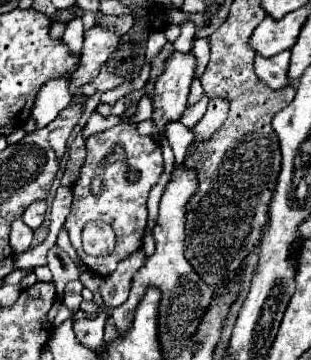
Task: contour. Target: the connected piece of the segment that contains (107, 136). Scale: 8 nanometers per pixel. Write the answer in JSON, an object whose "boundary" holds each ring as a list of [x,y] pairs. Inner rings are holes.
{"boundary":[[[130,105],[122,115],[120,123],[112,129],[94,133],[86,139],[86,161],[80,169],[78,181],[72,187],[74,201],[70,215],[64,223],[72,247],[78,251],[80,259],[88,265],[90,271],[96,275],[106,277],[116,269],[116,265],[122,261],[122,257],[128,257],[132,249],[138,249],[142,245],[142,231],[148,219],[146,211],[146,199],[150,189],[158,183],[158,179],[164,173],[164,161],[162,161],[162,149],[152,137],[142,137],[136,129],[138,125],[132,121],[136,113],[136,105]],[[88,221],[104,221],[108,223],[116,233],[116,249],[108,257],[92,257],[86,255],[82,249],[82,229]]]}

